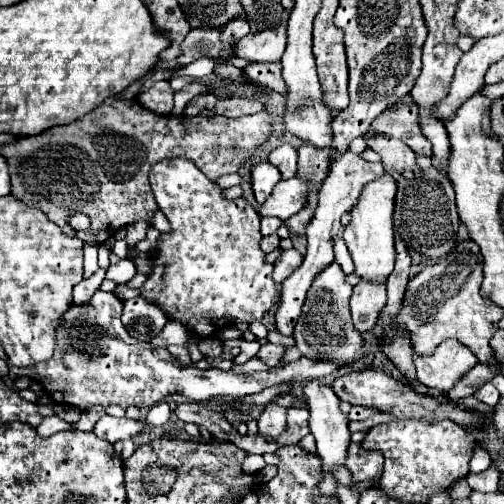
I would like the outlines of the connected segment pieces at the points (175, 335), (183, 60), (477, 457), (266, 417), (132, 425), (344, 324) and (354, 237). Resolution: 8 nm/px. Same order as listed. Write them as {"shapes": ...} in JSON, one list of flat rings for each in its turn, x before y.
{"shapes":[[[169,320,165,324,165,328,151,340,155,346,161,346,161,348,167,348,171,344,179,344,179,346,185,346,191,354,191,360,197,362,203,358,203,354,199,352,197,348,197,342,191,342,189,338,189,332,185,330,185,326,181,322,175,322,175,320]],[[195,28,195,30,191,30,187,34,181,48,183,48,183,52,177,58,177,62,183,64,183,66,191,64,191,62,195,62,197,58,203,58,203,56,217,58,221,54,221,50,223,50,221,28,213,28,213,30]],[[475,442,475,446,473,446,473,458,471,458,471,464,469,464,471,472,473,472,473,474,479,474,479,472,487,470,489,466,491,466,489,450,485,448,483,442]],[[275,402,267,404,259,416,259,434,277,440,287,428,287,408]],[[103,416,97,424,95,424,95,434,111,444,119,442,119,440,129,440,135,438,137,434,141,434,143,430,143,422,141,420,131,420,127,416,123,418,115,418,115,416]],[[337,262,329,264,315,280,307,292,301,318,295,326,293,338,295,346,301,350,303,356,315,360,331,360,337,362,339,368,347,368,365,356,365,340,363,334,355,330,349,310,353,286,345,282,345,274]],[[391,170,363,186,357,204,351,208,351,222,343,232,343,240,355,262,355,272,365,280,385,280,395,264,395,238,393,238,393,202,397,180]]]}

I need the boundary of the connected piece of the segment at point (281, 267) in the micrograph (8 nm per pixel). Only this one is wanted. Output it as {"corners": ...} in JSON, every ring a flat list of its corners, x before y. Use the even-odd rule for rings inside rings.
{"corners":[[295,248,285,250,279,256,279,260,275,262,275,270,273,270,275,272,275,282,281,284,285,278,289,278,301,266,301,262,303,262,303,254,299,250,295,250]]}

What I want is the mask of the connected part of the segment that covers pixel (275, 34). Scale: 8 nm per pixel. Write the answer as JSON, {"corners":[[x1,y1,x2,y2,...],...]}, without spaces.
{"corners":[[291,10,283,11,283,18,279,26,261,30,261,32,249,32,245,38,239,38,231,54,235,58,245,58,255,64,267,64,267,62,279,62,281,54,285,52,285,28]]}

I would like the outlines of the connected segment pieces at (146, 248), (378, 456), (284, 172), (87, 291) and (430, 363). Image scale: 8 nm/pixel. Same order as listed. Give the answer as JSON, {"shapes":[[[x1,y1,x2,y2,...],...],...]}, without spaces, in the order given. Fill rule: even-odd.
{"shapes":[[[151,226,149,232,147,232,146,238,138,242,135,249,140,252,150,253,157,246,157,238,159,238,159,230]],[[351,444,345,466,353,472,353,480,379,480,383,472,383,454,379,450,365,450,363,444]],[[281,144,269,154,269,162,281,170,281,178,291,178,297,174,297,148]],[[97,270,91,278,85,278,81,280,75,288,73,288,73,302,77,304,85,304,89,302,89,298,95,294,95,290,101,286,103,278,105,278,105,272,107,270]],[[445,340,437,350,429,356,415,356,413,358,417,368,417,380,429,388,437,388,447,392,453,384,477,366,475,354,461,342]]]}

